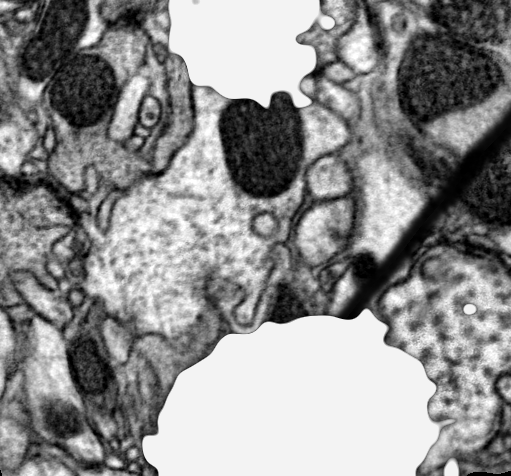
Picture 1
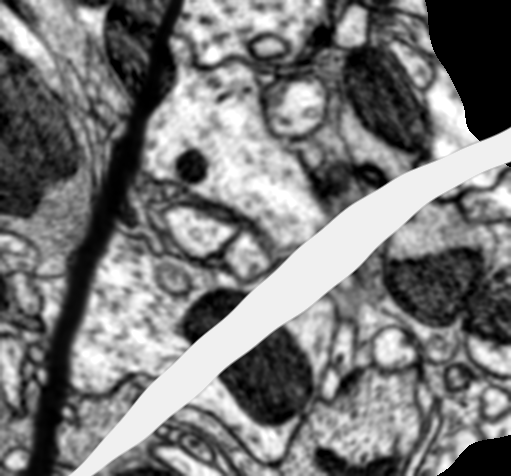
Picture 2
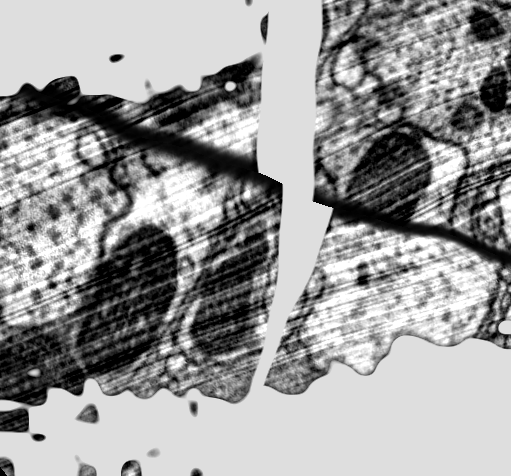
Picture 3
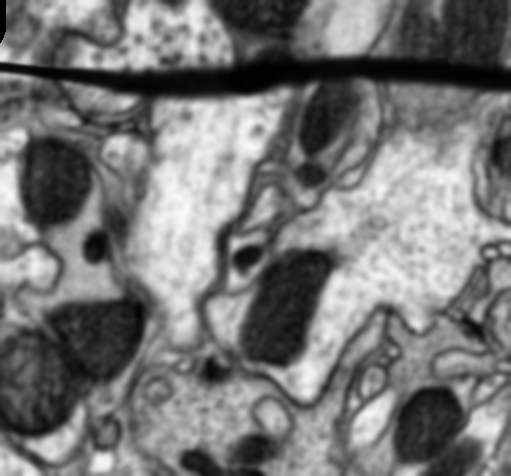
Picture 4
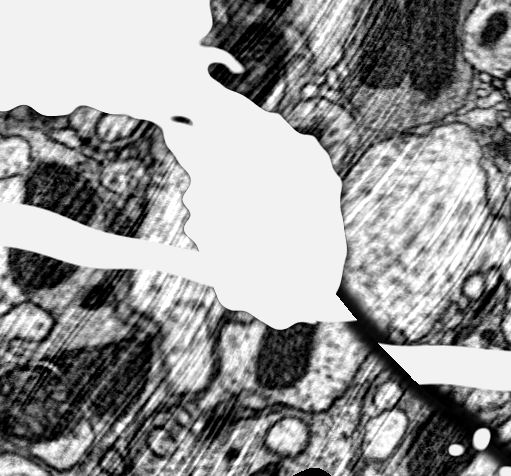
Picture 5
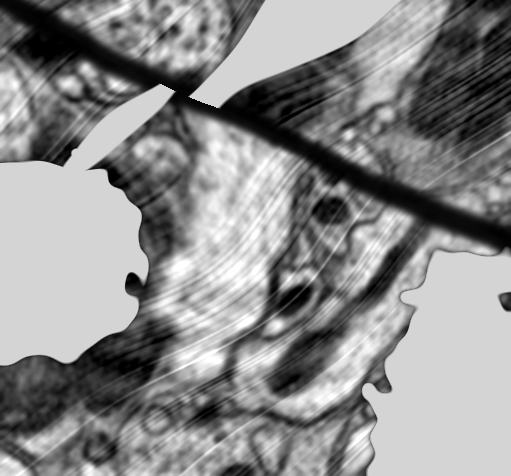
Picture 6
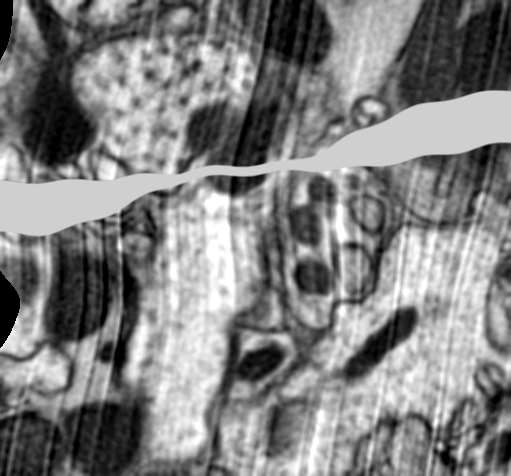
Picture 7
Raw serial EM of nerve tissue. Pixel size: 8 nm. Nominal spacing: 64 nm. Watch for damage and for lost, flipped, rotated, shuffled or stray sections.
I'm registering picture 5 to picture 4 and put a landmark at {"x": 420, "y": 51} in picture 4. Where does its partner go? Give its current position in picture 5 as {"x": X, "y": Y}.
{"x": 388, "y": 34}

